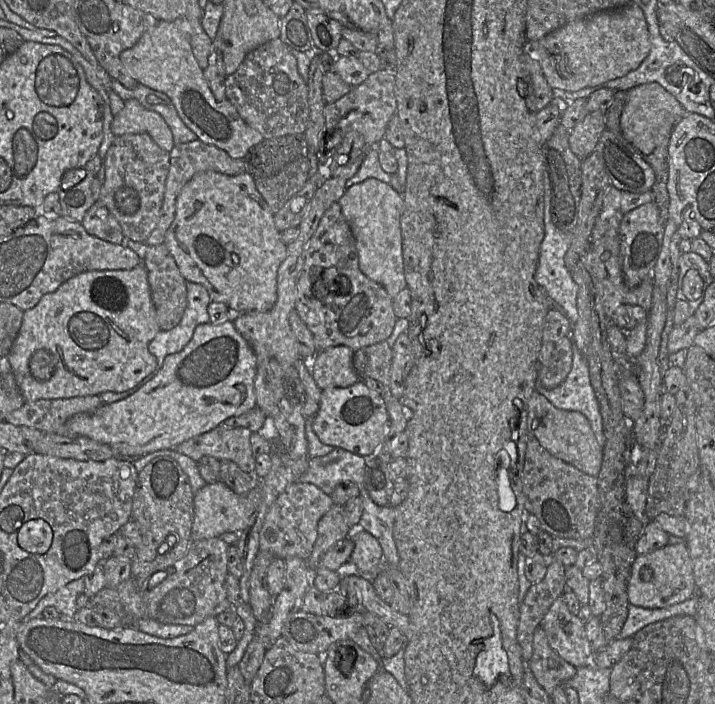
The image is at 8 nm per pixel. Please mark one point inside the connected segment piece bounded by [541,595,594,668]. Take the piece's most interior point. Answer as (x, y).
(566, 633)

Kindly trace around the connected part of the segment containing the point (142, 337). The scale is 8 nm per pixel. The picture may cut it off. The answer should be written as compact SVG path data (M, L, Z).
M143 262L131 270L93 270L82 272L70 278L54 292L45 294L32 309L24 311L18 335L6 357L11 365L16 383L25 402L34 402L40 399L66 399L79 396L93 396L103 392L124 392L136 386L156 370L157 359L149 352L148 345L159 331L160 328L156 321L155 307L148 283L148 273Z

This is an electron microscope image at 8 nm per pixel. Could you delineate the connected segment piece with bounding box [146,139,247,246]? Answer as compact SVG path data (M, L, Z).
M200 139L177 144L169 153L170 169L166 181L161 216L156 228L152 231L146 241L148 246L156 246L164 243L166 233L175 219L178 195L185 184L189 182L196 174L203 171L216 171L227 175L239 175L247 172L246 161L244 159L232 158L226 151L216 147L215 145L204 143Z

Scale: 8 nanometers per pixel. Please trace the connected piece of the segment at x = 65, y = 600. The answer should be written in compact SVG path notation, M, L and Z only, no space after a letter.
M82 577L66 584L54 593L45 595L36 607L24 617L23 622L42 618L43 610L49 606L55 607L61 614L61 617L73 619L77 612L77 599L80 595L84 594L84 590L85 582Z

